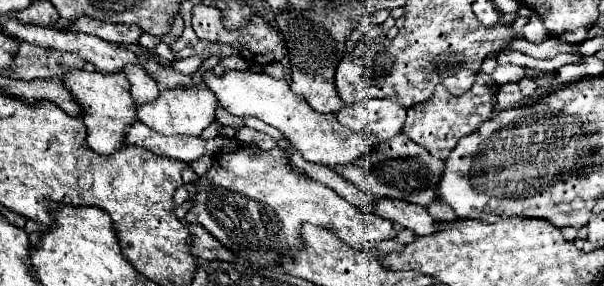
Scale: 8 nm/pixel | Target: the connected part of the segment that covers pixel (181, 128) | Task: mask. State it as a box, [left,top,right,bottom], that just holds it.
[137,85,217,137]

